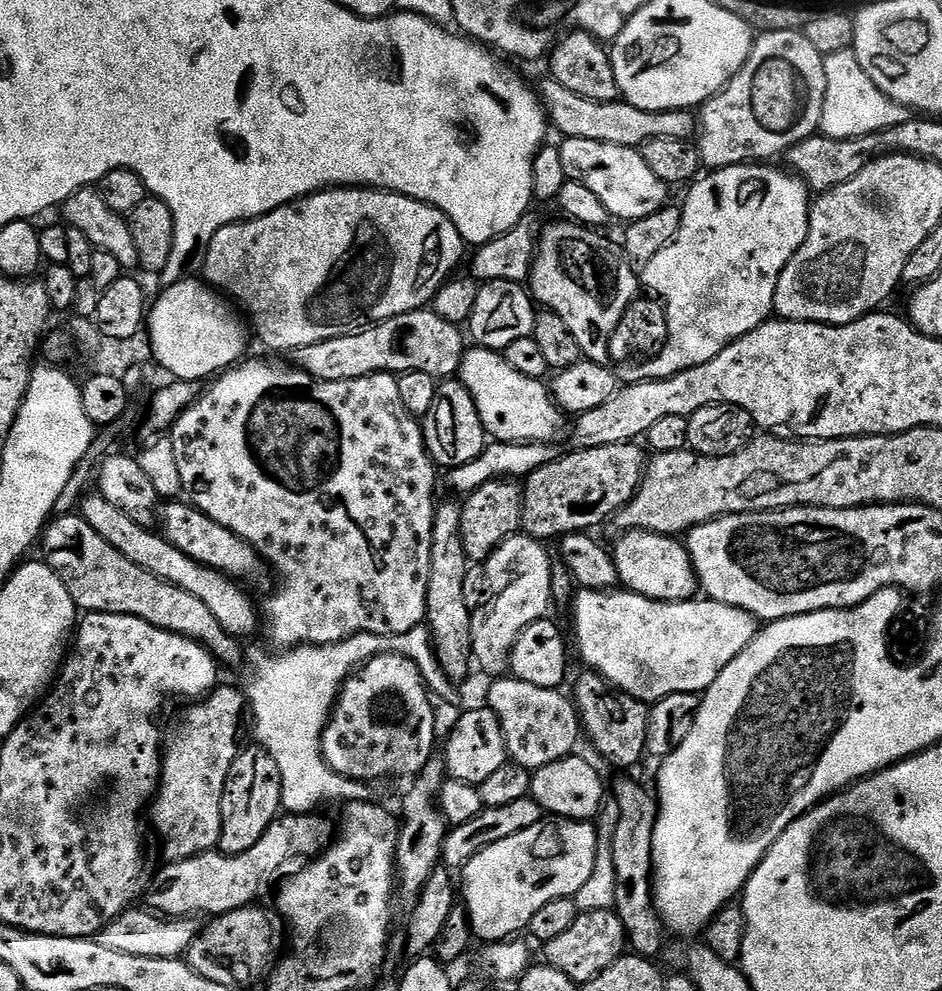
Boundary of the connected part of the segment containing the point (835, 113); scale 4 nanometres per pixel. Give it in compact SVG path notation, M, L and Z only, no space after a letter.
M855 51L839 52L824 57L824 69L826 70L826 98L822 102L822 118L820 119L820 132L835 140L857 140L863 136L869 136L875 132L885 132L887 128L902 126L902 122L913 119L911 108L894 102L874 82L870 82L870 74L862 70Z

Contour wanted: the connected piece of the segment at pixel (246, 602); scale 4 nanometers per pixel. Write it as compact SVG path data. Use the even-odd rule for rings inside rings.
M92 494L81 502L78 508L78 515L90 525L102 538L106 538L106 542L110 542L110 546L114 546L114 550L118 550L122 554L126 554L126 558L130 558L130 562L134 562L134 566L142 566L142 570L150 570L150 574L154 574L158 578L162 578L166 582L170 582L174 586L178 586L182 590L194 594L194 598L200 599L201 602L209 608L210 614L214 614L214 618L218 618L218 622L222 626L222 630L226 630L237 638L245 638L256 628L256 612L258 616L258 608L252 605L252 600L243 592L241 585L233 580L230 576L224 576L218 570L202 566L198 562L191 560L186 554L182 554L182 550L178 550L168 540L165 540L159 531L152 528L143 528L138 522L134 522L134 518L130 518L122 510L117 510L115 506L110 506L110 502L106 502L106 498L102 498L98 494Z

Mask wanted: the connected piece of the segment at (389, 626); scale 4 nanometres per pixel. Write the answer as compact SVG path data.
M247 360L219 373L207 385L209 388L201 391L199 398L186 411L181 412L172 424L170 439L187 503L214 522L226 526L226 530L234 530L234 534L250 542L250 546L254 546L270 565L271 571L273 568L280 575L281 584L277 586L276 593L265 602L264 608L262 604L263 615L264 612L268 615L269 638L277 644L277 649L287 650L302 644L342 642L359 632L401 636L421 627L428 614L426 592L430 590L430 542L434 534L434 514L438 500L438 469L428 457L421 421L411 416L406 406L402 406L396 376L391 372L375 372L353 380L326 382L316 380L310 373L301 372L299 368L287 363Z

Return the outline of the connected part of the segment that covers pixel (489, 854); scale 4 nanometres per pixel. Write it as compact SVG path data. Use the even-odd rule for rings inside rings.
M545 818L530 830L518 830L518 834L510 834L510 838L474 854L462 869L462 904L473 937L483 942L507 941L523 933L546 902L575 897L594 870L597 837L591 823Z

